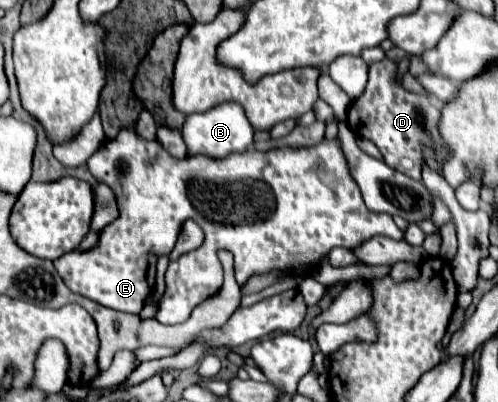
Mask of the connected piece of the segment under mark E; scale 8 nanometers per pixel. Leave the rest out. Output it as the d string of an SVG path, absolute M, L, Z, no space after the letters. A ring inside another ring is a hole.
M120 129L120 133L118 133L114 139L106 139L104 145L88 159L88 169L90 169L90 173L96 177L96 181L106 183L110 189L114 189L114 193L116 193L116 197L118 197L118 205L120 205L120 217L102 229L100 241L98 241L98 245L96 245L94 249L82 251L82 253L80 253L80 251L70 251L70 253L66 253L66 255L62 255L62 257L58 257L58 259L54 261L54 267L58 269L62 281L66 283L68 289L72 289L72 291L76 291L76 293L80 293L80 295L84 295L84 297L88 297L88 299L92 299L92 301L104 305L104 307L112 307L112 309L116 309L116 311L138 313L138 311L142 311L142 303L146 301L148 293L150 293L152 287L154 287L156 259L158 259L160 255L168 255L168 253L174 249L176 235L178 235L182 223L184 223L186 219L194 219L194 221L202 227L202 231L204 231L205 238L202 245L200 245L198 249L190 251L190 253L184 253L184 255L178 257L176 261L170 261L170 265L168 265L168 269L166 269L166 291L164 291L162 299L158 301L158 311L156 311L156 317L154 317L156 321L160 321L160 323L164 323L164 325L178 325L178 323L184 323L184 321L190 317L190 313L192 313L192 309L194 309L196 305L200 305L200 303L202 303L204 299L208 299L210 295L218 293L218 289L222 287L222 265L220 265L220 261L218 261L217 252L221 249L230 251L234 256L236 281L238 281L240 287L244 287L244 285L250 281L250 277L266 275L266 273L272 273L272 271L280 271L280 273L288 273L288 275L300 275L300 277L306 275L306 273L310 275L310 273L318 267L318 263L320 263L320 261L330 253L330 249L334 249L334 247L354 249L354 247L358 247L360 243L364 243L364 241L368 241L368 239L372 239L372 237L376 237L376 235L386 235L386 237L390 237L390 239L402 239L402 231L396 227L396 223L392 221L390 215L372 213L372 211L362 203L362 195L360 195L358 185L354 183L354 179L352 179L352 175L350 175L350 171L348 171L346 155L344 155L344 151L342 151L342 147L340 147L340 139L338 139L338 137L336 137L336 139L326 139L326 137L324 137L324 139L322 139L318 145L314 145L314 147L300 147L300 149L296 149L296 147L284 147L284 149L270 149L270 151L264 151L264 153L262 153L262 151L244 151L244 153L234 153L234 155L228 155L226 159L216 161L216 159L206 159L206 155L190 155L190 157L186 157L186 159L174 159L170 153L166 153L166 151L162 149L162 145L160 145L158 141L146 141L146 139L142 139L134 129Z

